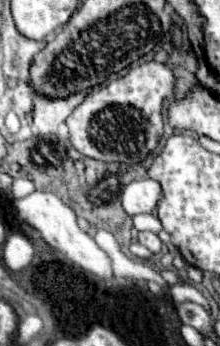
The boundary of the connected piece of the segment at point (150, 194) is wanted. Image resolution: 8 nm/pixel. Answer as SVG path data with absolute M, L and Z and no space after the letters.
M146 178L146 180L136 180L128 184L120 194L120 202L128 216L136 216L136 214L154 212L160 200L160 194L162 194L160 182Z

